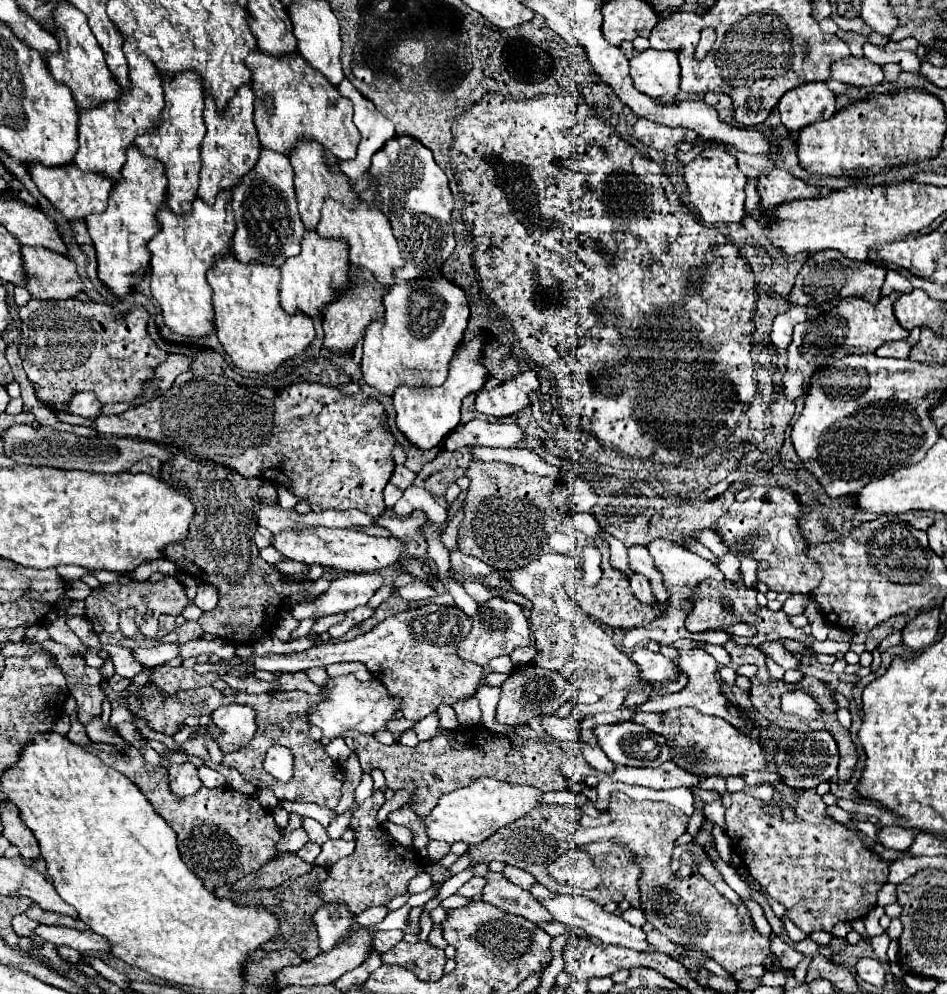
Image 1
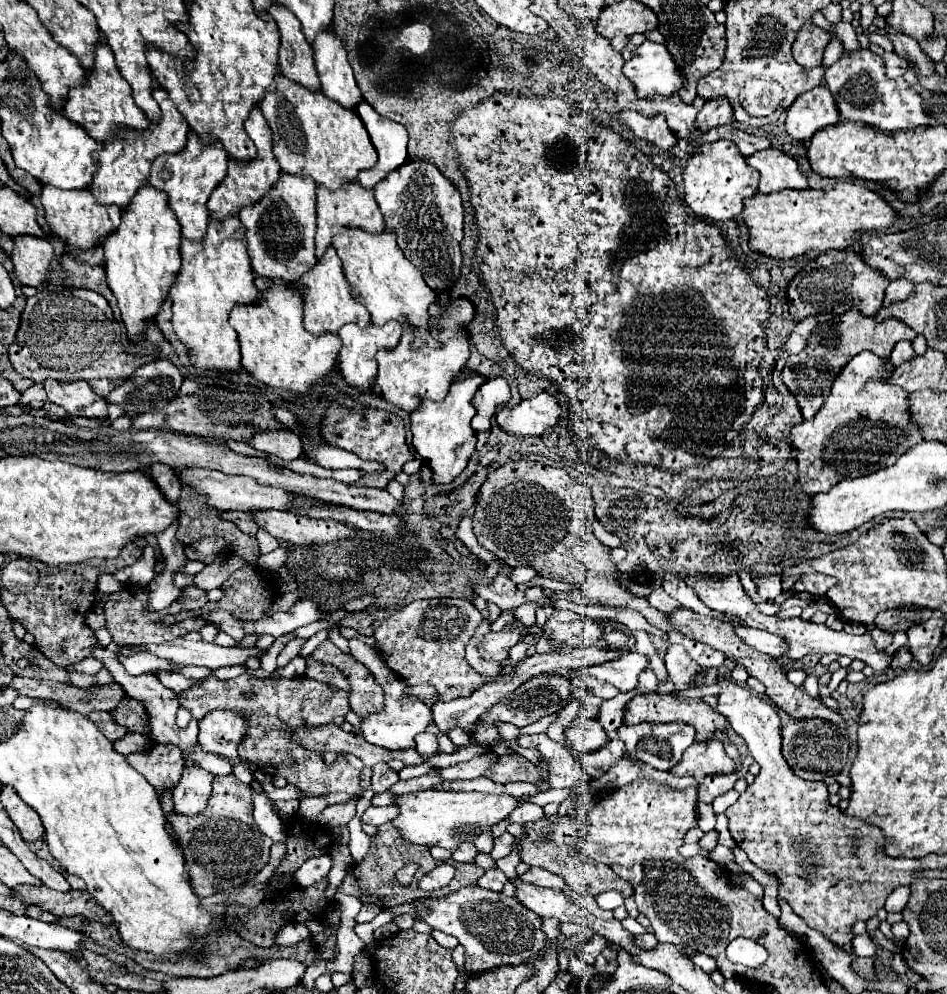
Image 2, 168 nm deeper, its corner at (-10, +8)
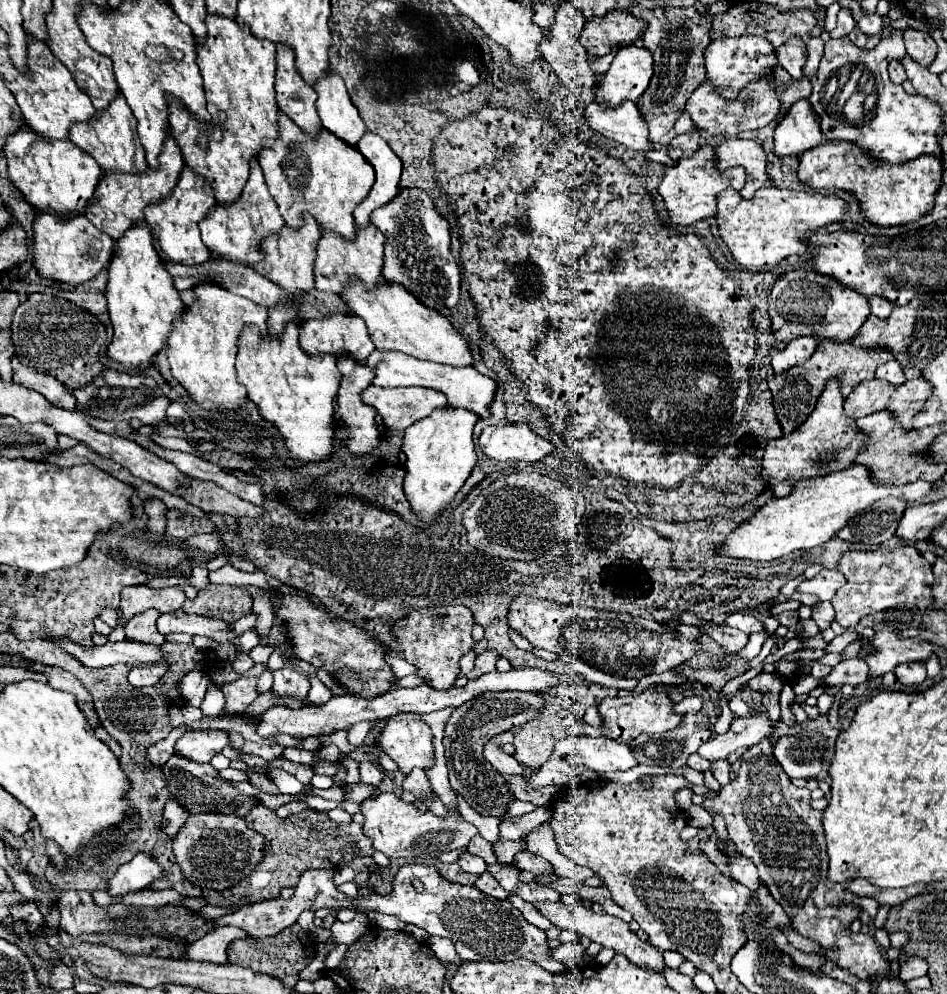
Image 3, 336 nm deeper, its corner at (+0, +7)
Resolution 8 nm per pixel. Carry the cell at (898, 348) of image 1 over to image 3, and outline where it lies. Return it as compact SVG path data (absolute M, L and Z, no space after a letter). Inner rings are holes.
M889 360L889 362L881 364L877 368L875 376L877 378L883 378L883 380L887 380L891 384L903 384L905 382L905 374L903 374L903 370L901 370L901 366L899 366L897 360Z

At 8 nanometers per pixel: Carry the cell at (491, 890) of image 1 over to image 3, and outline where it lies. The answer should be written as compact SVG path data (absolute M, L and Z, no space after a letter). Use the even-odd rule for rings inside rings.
M541 902L541 904L533 904L545 918L549 918L555 926L559 926L561 930L571 930L583 938L589 938L591 942L597 942L601 944L603 948L613 948L617 954L623 954L629 958L629 962L645 968L645 970L651 970L651 972L657 972L663 976L663 970L665 970L665 958L663 954L653 948L653 944L649 942L643 942L635 932L629 930L629 924L623 922L621 918L615 918L615 916L609 916L609 914L595 914L593 910L585 908L583 904L565 904L565 902Z

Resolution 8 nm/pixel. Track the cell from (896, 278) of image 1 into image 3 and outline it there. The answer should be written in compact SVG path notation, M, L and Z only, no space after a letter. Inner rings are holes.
M869 296L869 304L871 304L871 314L877 314L879 318L887 318L893 308L893 304L883 296Z

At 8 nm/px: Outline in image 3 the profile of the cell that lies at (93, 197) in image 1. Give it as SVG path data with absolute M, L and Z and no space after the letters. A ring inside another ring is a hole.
M37 212L35 216L35 244L33 244L33 264L35 268L41 272L41 276L45 278L53 278L53 280L61 280L61 282L69 282L69 284L81 284L89 278L93 278L99 270L105 268L105 264L109 264L109 256L113 254L113 238L109 238L109 234L105 234L103 230L95 228L85 214L75 214L75 216L63 216L59 218L57 214L49 214L49 212Z

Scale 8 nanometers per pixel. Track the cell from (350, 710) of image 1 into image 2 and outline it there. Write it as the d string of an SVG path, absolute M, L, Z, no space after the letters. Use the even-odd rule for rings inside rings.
M393 679L391 683L383 685L385 691L385 709L381 713L373 713L371 717L365 717L361 723L361 733L365 735L365 741L385 747L389 751L403 751L403 749L413 749L415 747L415 737L433 723L433 713L431 707L423 705L419 699L413 697L403 697L407 689L407 683L403 679Z

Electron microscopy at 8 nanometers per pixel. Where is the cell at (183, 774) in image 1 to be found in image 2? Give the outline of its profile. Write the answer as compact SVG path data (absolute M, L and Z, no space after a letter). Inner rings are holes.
M187 765L181 781L173 791L175 813L179 815L199 815L207 807L207 799L211 793L213 775L199 765Z

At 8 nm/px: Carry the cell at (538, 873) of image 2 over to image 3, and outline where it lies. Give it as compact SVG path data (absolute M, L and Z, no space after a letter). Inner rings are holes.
M519 882L517 884L517 888L515 888L515 892L517 892L517 896L519 898L523 898L523 900L527 900L527 902L531 902L531 904L537 904L537 902L543 902L543 900L551 900L551 902L555 902L555 900L559 900L559 892L557 890L553 890L551 886L541 886L541 884L537 884L537 882Z

